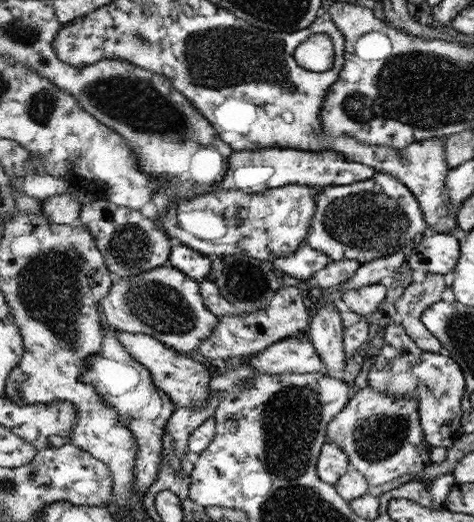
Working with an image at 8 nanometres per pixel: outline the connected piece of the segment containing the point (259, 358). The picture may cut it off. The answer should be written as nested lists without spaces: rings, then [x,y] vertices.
[[[308,337],[285,338],[248,358],[248,364],[266,374],[322,372],[324,362]]]

